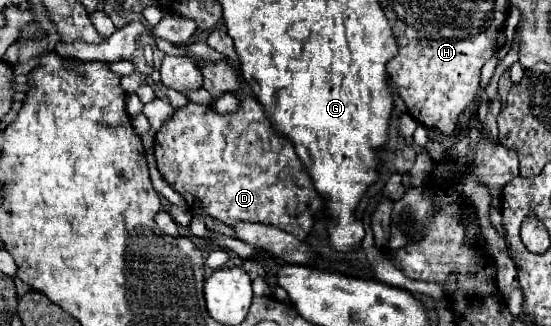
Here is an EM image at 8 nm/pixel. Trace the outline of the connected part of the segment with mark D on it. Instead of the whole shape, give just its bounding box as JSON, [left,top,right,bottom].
[155,94,323,240]

